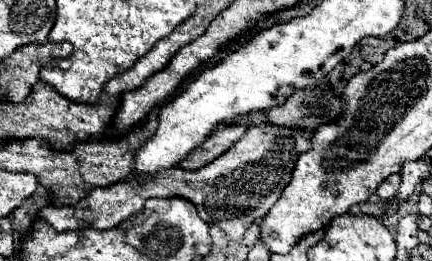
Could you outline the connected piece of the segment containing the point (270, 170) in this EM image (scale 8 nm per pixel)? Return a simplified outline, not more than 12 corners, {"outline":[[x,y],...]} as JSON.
{"outline":[[247,128],[199,170],[171,168],[39,212],[109,230],[185,198],[231,240],[261,222],[311,132]]}

